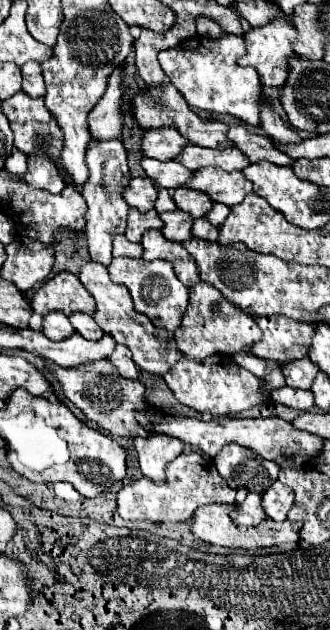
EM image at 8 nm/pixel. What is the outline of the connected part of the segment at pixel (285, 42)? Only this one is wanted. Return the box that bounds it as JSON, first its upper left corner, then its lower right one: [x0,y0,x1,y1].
[239,19,299,89]

